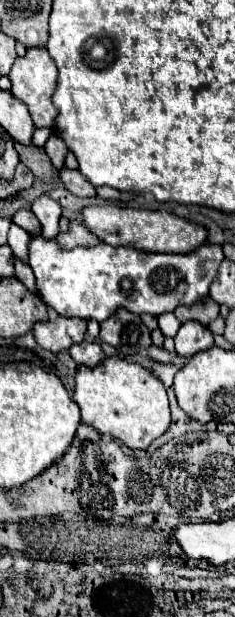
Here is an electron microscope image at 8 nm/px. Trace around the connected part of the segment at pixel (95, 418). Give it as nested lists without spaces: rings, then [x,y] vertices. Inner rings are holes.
[[[105,357],[95,367],[77,367],[73,401],[81,409],[81,421],[99,433],[109,433],[129,449],[147,449],[171,423],[169,399],[163,383],[145,367],[121,357]]]

